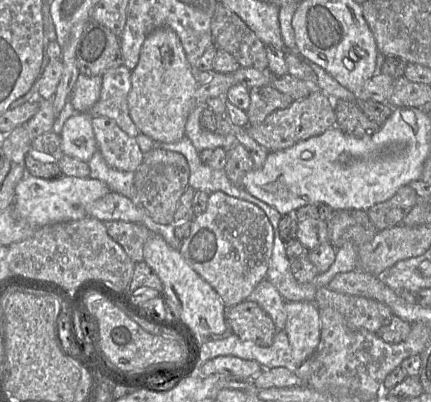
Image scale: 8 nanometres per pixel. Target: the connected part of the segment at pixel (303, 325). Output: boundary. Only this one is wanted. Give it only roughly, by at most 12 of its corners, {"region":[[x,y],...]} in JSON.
{"region":[[286,301],[285,331],[296,367],[320,342],[311,302]]}

